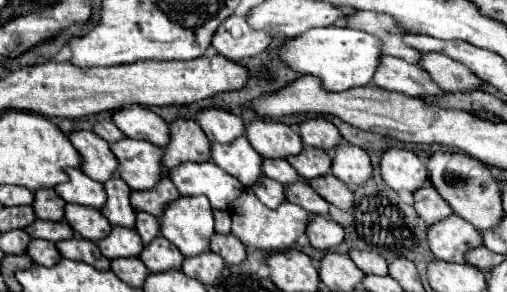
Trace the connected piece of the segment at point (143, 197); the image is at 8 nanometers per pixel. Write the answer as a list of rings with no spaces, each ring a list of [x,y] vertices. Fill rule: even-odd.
[[[163,173],[161,181],[157,181],[157,187],[151,187],[151,191],[131,191],[129,199],[135,211],[147,211],[153,217],[161,217],[165,205],[177,197],[179,197],[179,191],[175,189],[167,173]]]

